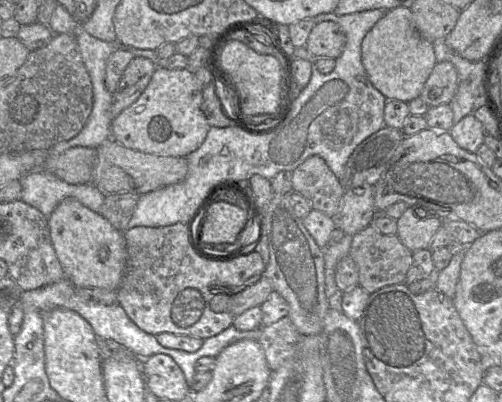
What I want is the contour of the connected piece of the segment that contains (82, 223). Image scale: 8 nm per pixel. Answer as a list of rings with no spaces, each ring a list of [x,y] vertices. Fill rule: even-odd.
[[[72,197],[63,199],[47,217],[50,240],[65,277],[77,288],[117,290],[125,271],[127,251],[124,231],[115,229],[101,214]]]

